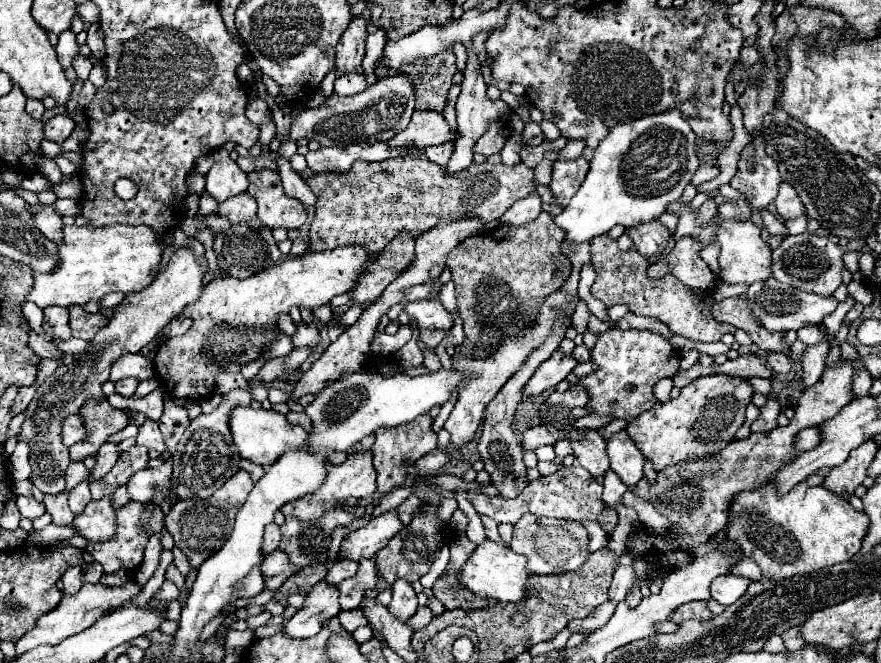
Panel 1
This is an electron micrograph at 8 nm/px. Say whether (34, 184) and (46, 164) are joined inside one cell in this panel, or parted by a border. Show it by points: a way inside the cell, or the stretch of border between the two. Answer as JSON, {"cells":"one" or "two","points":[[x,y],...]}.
{"cells":"two","points":[[39,173],[47,177],[47,179],[49,179],[49,183],[52,184]]}

